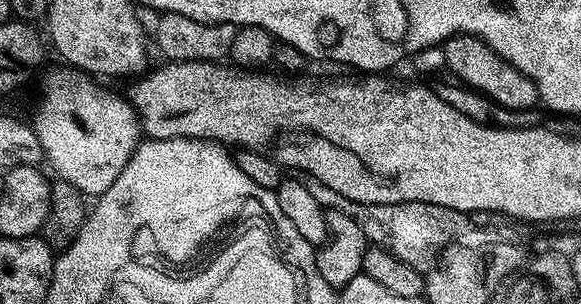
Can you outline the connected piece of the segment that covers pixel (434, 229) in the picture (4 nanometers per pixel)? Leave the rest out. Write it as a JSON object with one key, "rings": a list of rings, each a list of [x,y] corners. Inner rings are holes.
{"rings":[[[296,172],[295,180],[302,182],[314,198],[324,205],[325,209],[333,208],[358,222],[362,234],[367,238],[369,245],[385,248],[394,254],[406,266],[414,266],[421,274],[427,274],[436,267],[444,249],[454,243],[472,244],[477,239],[476,224],[467,212],[450,210],[450,206],[434,206],[430,202],[402,202],[401,204],[359,204],[350,198],[342,198],[342,194],[334,194],[330,186],[318,182],[305,172]]]}

